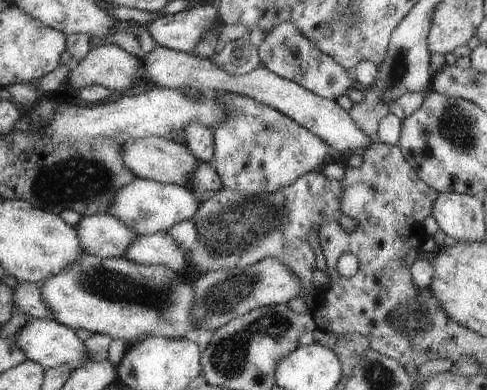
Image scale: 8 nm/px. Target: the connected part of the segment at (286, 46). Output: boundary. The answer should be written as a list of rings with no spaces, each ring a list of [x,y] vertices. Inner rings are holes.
[[[292,22],[280,24],[274,31],[266,34],[266,39],[259,47],[259,56],[262,66],[284,79],[290,79],[299,86],[306,87],[308,91],[321,98],[336,100],[346,95],[356,80],[353,70],[348,70],[335,62],[330,55],[320,51]]]

